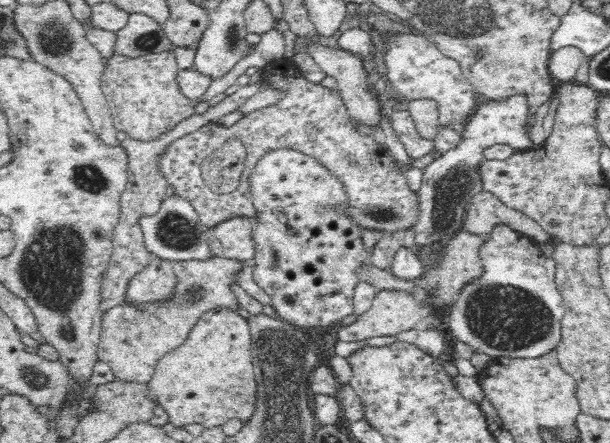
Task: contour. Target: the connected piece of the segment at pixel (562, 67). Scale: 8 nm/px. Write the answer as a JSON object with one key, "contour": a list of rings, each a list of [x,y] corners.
{"contour":[[[563,46],[554,50],[548,60],[550,77],[555,82],[574,82],[575,73],[583,60],[583,51],[575,46]]]}

